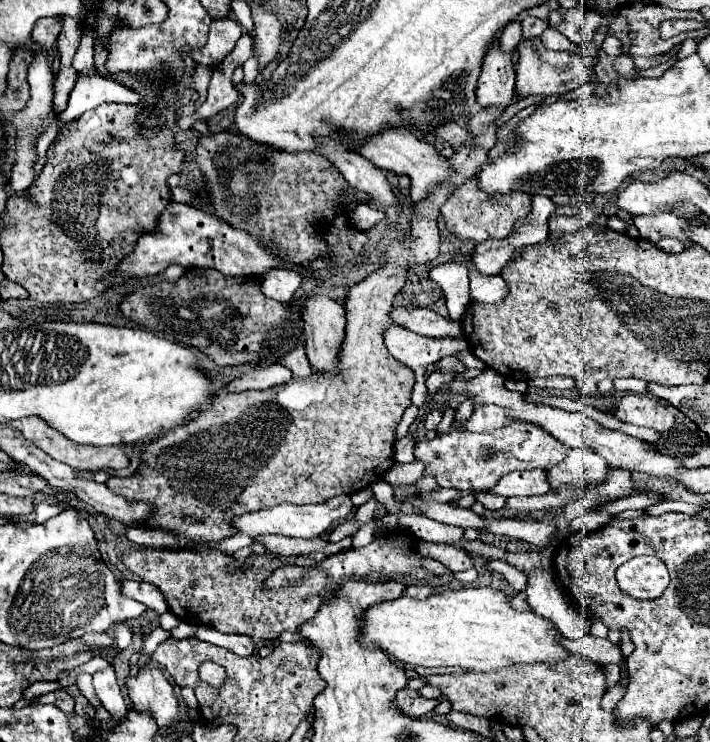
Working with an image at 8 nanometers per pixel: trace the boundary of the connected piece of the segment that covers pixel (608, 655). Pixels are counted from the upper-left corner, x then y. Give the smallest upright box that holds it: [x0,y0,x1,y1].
[558,636,626,666]

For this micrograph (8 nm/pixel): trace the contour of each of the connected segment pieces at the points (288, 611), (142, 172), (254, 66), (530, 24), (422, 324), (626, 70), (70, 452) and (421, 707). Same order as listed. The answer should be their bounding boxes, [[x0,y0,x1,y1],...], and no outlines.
[[122,546,326,650],[2,104,184,304],[242,58,258,84],[522,16,548,38],[390,306,462,338],[614,54,636,78],[10,418,130,472],[396,688,438,716]]

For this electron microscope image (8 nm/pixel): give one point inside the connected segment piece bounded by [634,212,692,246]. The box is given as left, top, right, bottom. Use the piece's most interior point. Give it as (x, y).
(657, 226)

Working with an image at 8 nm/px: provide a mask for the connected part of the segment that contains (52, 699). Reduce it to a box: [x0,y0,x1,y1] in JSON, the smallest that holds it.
[36,690,74,714]

